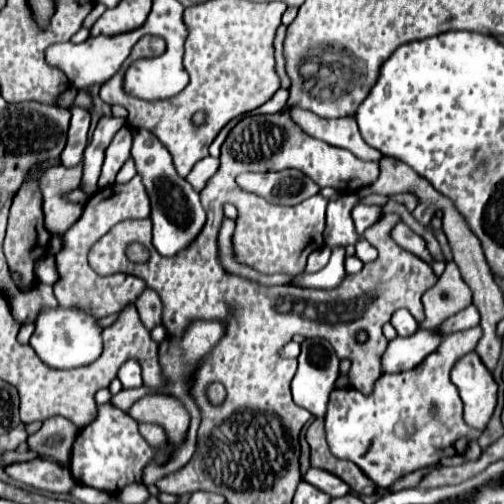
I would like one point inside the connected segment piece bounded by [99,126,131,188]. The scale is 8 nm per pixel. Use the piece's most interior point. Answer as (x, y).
(118, 151)

